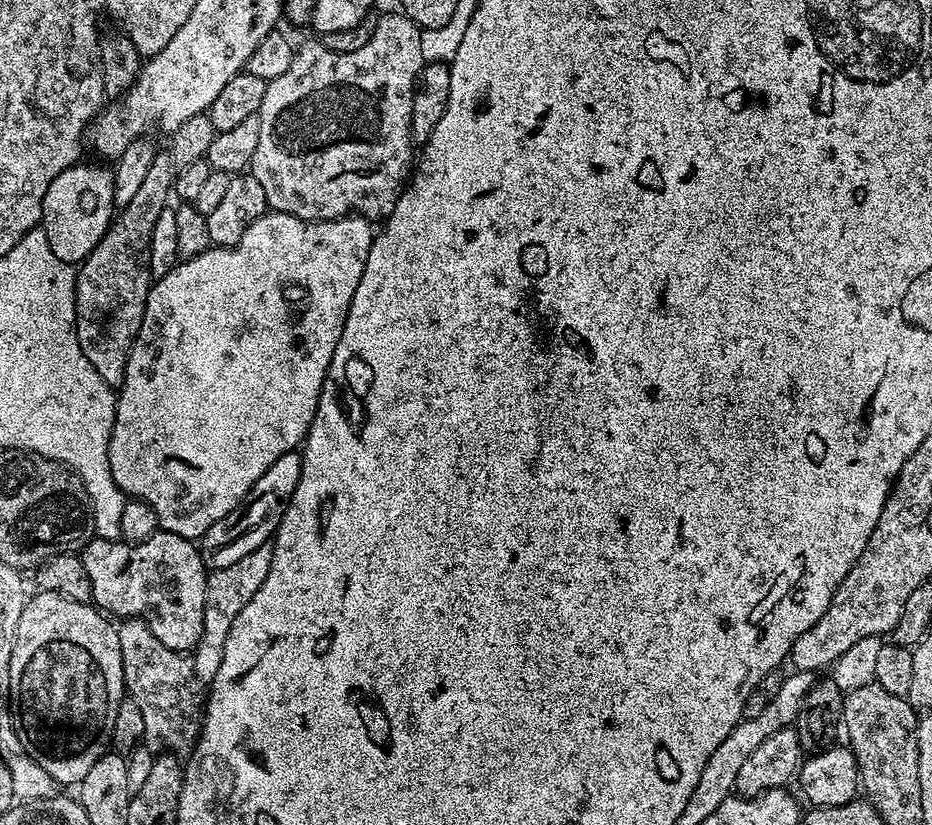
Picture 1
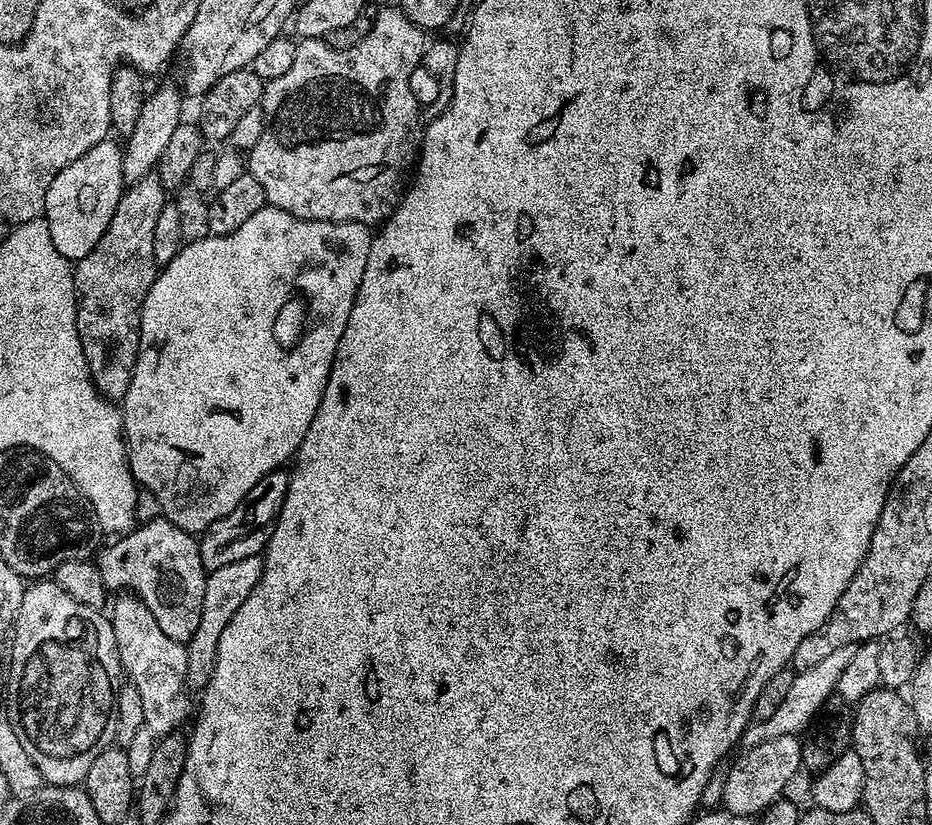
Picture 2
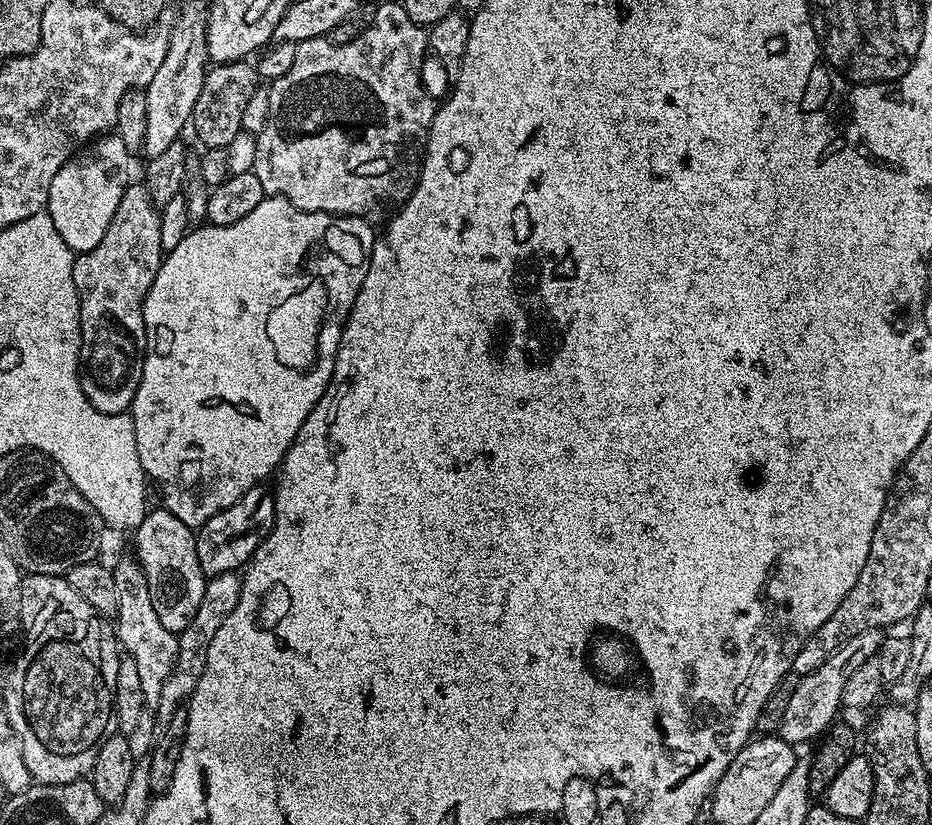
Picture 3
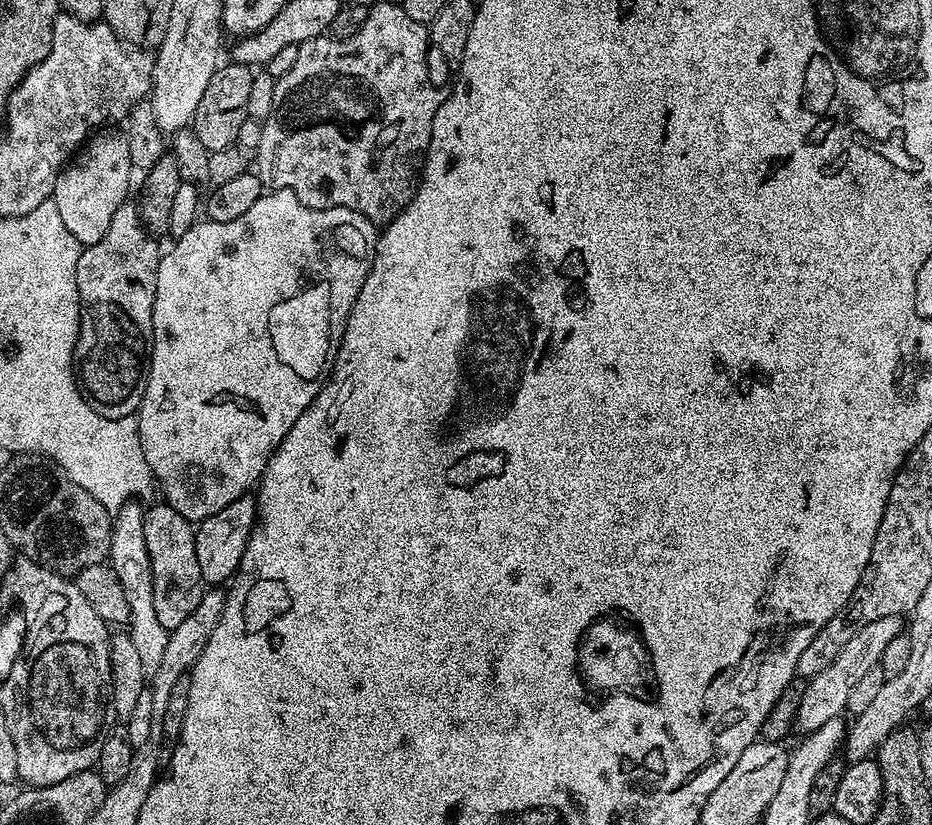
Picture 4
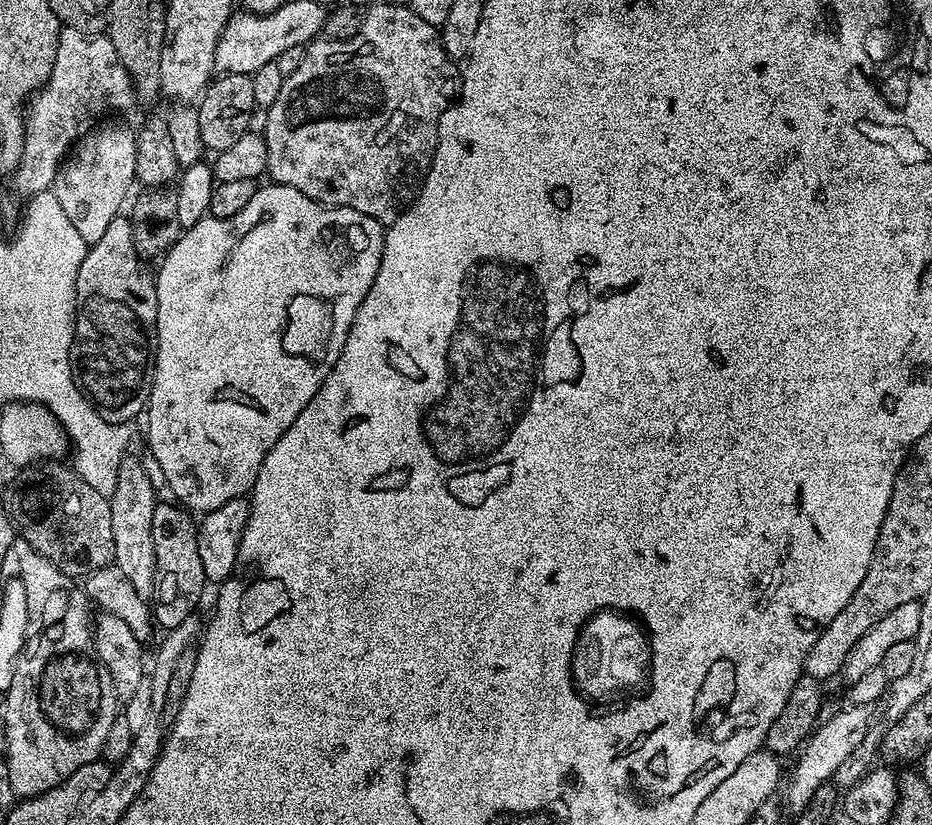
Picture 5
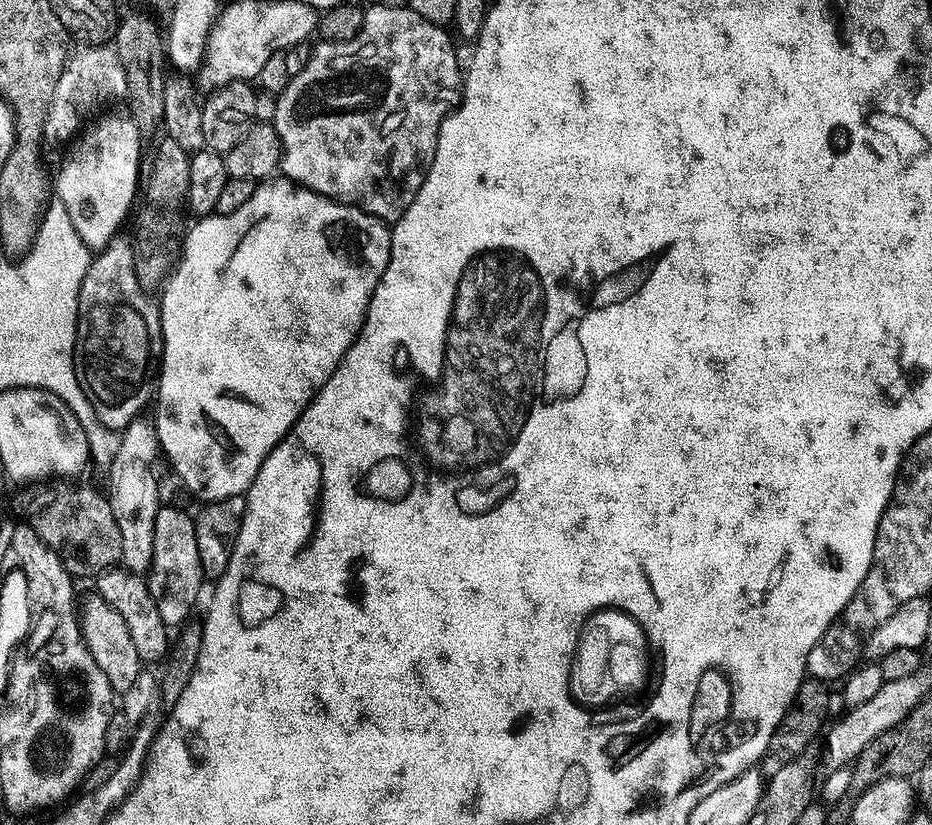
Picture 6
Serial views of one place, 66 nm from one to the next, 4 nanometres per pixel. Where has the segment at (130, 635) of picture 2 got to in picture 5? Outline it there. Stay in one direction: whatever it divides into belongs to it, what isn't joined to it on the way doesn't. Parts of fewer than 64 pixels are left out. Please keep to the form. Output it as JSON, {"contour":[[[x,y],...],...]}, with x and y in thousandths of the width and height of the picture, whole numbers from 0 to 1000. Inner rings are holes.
{"contour":[[[133,555],[126,570],[124,595],[118,602],[118,638],[122,638],[122,686],[139,701],[144,715],[150,726],[159,730],[163,725],[165,696],[167,695],[167,678],[165,676],[165,618],[170,610],[170,596],[163,592],[161,579],[153,561]]]}

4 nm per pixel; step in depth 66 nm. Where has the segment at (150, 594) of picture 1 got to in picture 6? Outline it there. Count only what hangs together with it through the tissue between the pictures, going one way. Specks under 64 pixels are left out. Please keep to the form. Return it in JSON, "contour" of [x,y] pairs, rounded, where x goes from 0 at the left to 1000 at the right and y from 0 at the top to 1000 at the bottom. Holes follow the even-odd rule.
{"contour":[[[173,613],[165,628],[165,669],[157,702],[165,735],[170,735],[170,744],[174,744],[174,754],[181,762],[192,762],[207,745],[206,736],[215,722],[215,712],[221,708],[217,676],[212,676],[210,632],[193,616]]]}

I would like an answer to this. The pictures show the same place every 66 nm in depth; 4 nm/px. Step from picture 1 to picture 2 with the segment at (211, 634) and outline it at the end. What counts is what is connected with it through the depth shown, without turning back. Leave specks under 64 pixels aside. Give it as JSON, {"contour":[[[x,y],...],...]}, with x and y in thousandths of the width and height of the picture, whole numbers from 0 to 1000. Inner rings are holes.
{"contour":[[[282,673],[260,676],[260,681],[247,681],[247,686],[234,686],[234,691],[222,695],[221,715],[217,720],[217,749],[212,749],[212,764],[208,764],[208,773],[200,782],[200,817],[203,835],[218,836],[225,827],[225,817],[230,817],[230,802],[234,798],[234,778],[238,775],[238,764],[242,764],[247,749],[255,744],[255,735],[268,725],[268,715],[277,710],[283,690]]]}

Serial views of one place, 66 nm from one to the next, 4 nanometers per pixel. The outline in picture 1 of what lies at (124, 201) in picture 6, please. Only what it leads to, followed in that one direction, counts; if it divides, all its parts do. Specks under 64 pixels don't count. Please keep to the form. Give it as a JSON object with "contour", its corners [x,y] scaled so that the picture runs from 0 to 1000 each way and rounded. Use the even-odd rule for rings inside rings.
{"contour":[[[83,196],[77,202],[67,206],[58,221],[54,221],[54,230],[49,230],[49,240],[45,245],[45,278],[49,284],[49,293],[54,293],[54,303],[58,303],[67,318],[82,322],[99,307],[101,298],[116,281],[122,265],[122,208],[119,202],[106,204],[103,199]]]}

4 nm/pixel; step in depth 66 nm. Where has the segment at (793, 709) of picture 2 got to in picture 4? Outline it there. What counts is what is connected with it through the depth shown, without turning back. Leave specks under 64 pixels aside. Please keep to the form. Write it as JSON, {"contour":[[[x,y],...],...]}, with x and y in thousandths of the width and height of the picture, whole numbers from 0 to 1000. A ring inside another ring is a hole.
{"contour":[[[965,747],[942,749],[942,754],[933,754],[929,759],[925,759],[925,764],[921,764],[921,768],[916,773],[912,773],[912,778],[908,778],[908,783],[903,783],[899,798],[895,798],[895,802],[891,802],[891,807],[886,807],[886,812],[882,812],[882,817],[870,821],[864,828],[856,851],[853,886],[866,890],[878,885],[878,880],[886,880],[886,875],[902,872],[910,857],[913,834],[929,818],[929,812],[943,806],[951,783],[956,776],[964,773],[971,761],[971,753]]]}

